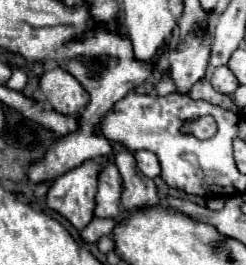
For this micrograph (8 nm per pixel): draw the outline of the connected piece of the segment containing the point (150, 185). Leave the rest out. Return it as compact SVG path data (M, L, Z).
M116 153L116 167L124 179L122 207L126 211L138 211L160 205L154 181L138 171L132 153Z

